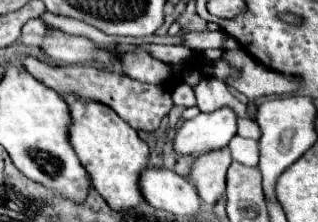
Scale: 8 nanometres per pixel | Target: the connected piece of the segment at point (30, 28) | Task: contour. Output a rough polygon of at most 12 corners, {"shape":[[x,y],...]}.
{"shape":[[30,19],[24,23],[24,35],[44,37],[48,25],[42,19]]}

